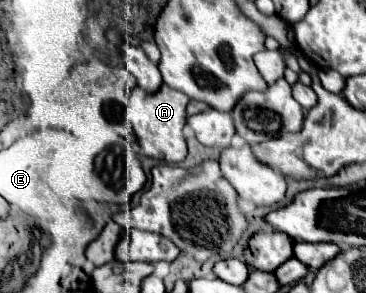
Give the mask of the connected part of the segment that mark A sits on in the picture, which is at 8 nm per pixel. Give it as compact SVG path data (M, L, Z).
M162 84L156 92L146 92L140 86L134 86L128 98L126 114L132 132L136 134L142 152L156 160L166 162L182 162L188 154L186 138L184 138L184 124L186 124L186 104L188 96Z

